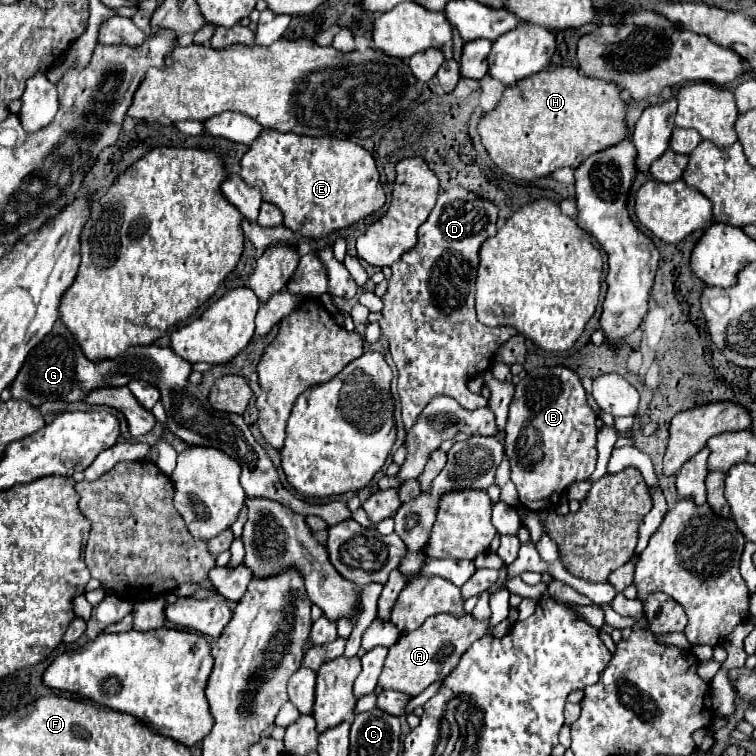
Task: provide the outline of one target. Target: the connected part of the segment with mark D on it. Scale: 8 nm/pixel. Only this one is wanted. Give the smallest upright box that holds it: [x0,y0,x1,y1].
[379,190,515,428]

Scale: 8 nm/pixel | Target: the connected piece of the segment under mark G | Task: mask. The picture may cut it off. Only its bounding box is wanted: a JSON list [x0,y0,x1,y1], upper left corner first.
[9,320,351,526]

